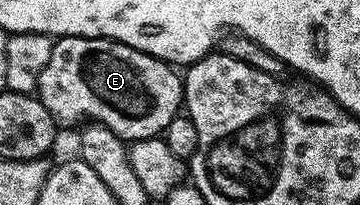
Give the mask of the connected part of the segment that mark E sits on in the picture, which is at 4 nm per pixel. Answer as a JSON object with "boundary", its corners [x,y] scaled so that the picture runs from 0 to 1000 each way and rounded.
{"boundary":[[[183,180],[167,185],[161,205],[142,234],[142,273],[125,317],[125,337],[114,337],[114,376],[108,380],[108,415],[103,429],[103,473],[125,512],[125,532],[136,532],[136,551],[167,605],[175,600],[219,600],[217,610],[239,605],[250,590],[256,605],[300,620],[308,644],[328,659],[344,688],[372,688],[381,678],[428,678],[450,663],[467,610],[483,590],[486,566],[500,556],[503,527],[511,517],[508,498],[508,395],[494,346],[478,312],[453,307],[442,288],[428,288],[419,268],[392,259],[367,229],[350,229],[333,210],[311,210],[306,190],[189,190]]]}

